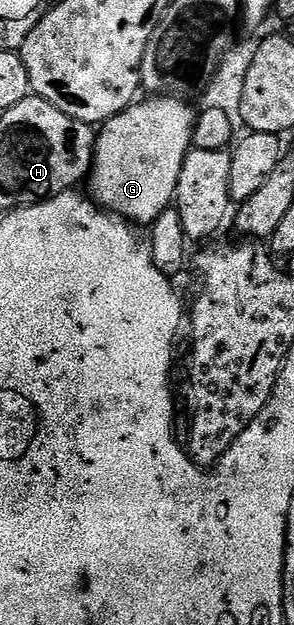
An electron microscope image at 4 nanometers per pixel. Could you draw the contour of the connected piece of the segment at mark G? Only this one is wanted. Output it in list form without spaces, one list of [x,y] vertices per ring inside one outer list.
[[[157,96],[133,102],[124,112],[104,121],[96,138],[96,149],[92,155],[92,192],[90,196],[105,212],[122,216],[133,225],[151,226],[163,212],[173,207],[182,174],[182,166],[188,153],[193,151],[196,135],[197,109],[191,108],[188,100],[177,100],[174,96]]]

